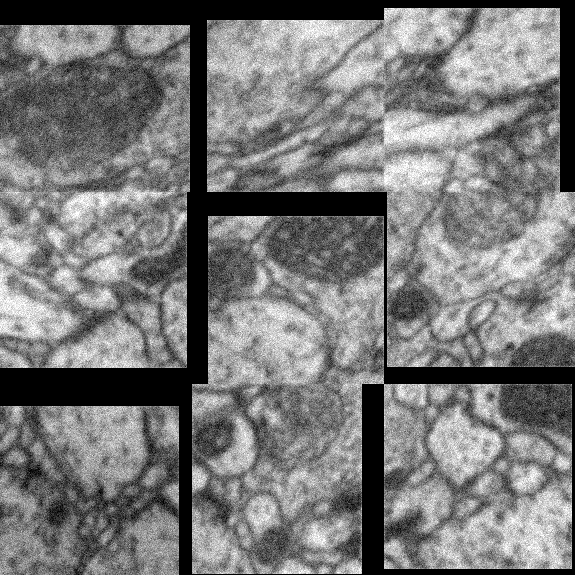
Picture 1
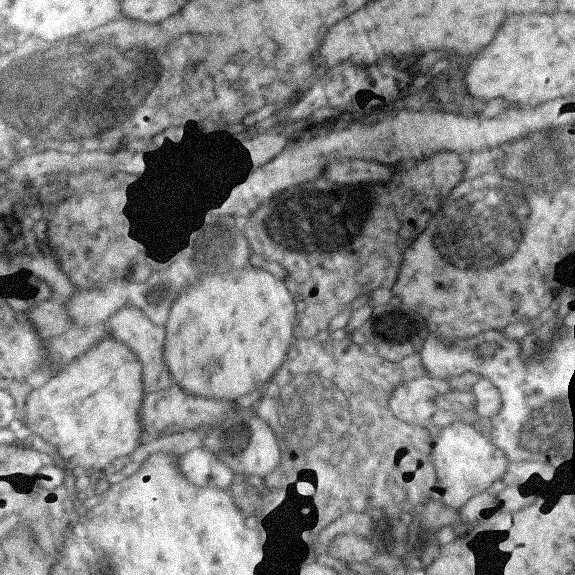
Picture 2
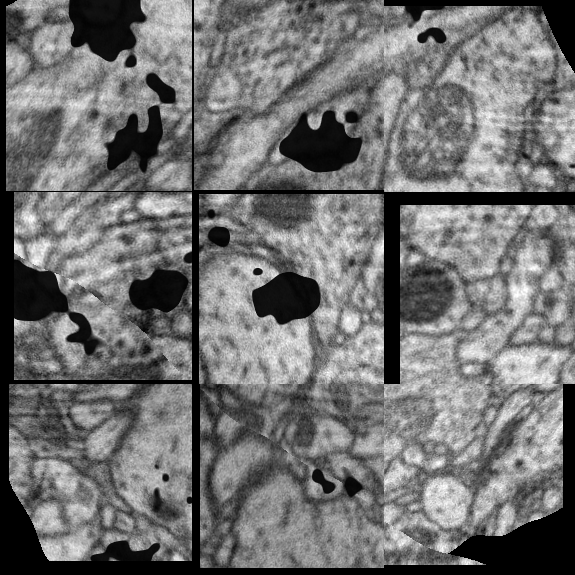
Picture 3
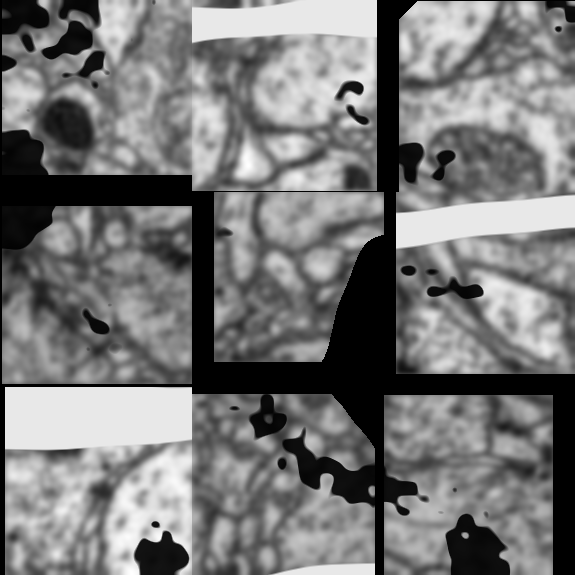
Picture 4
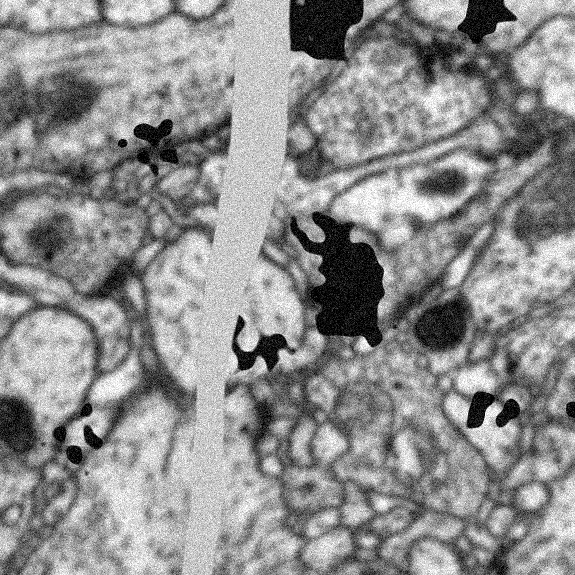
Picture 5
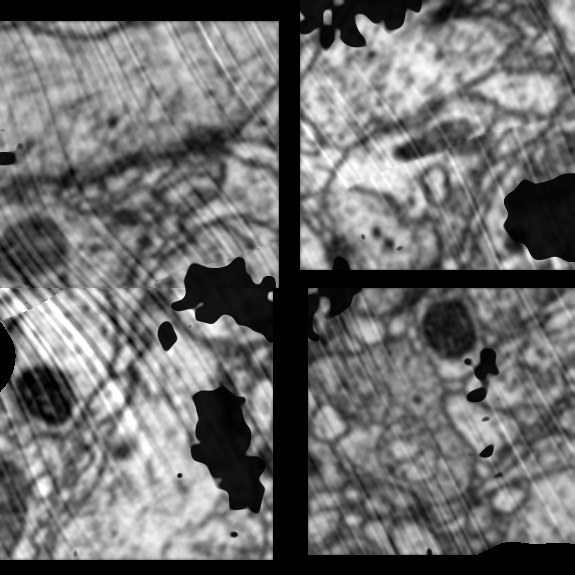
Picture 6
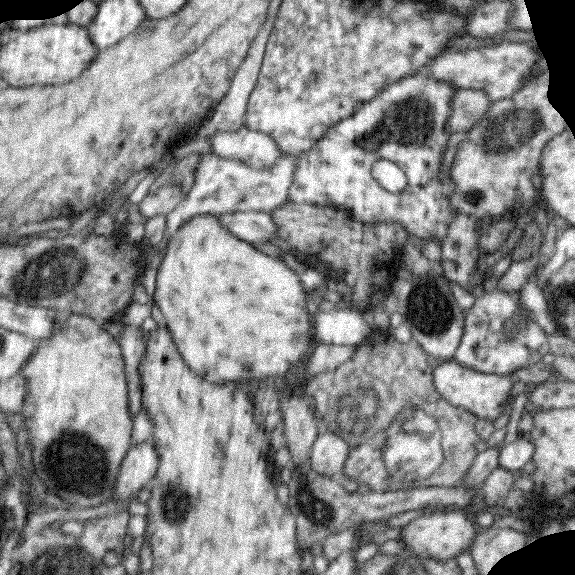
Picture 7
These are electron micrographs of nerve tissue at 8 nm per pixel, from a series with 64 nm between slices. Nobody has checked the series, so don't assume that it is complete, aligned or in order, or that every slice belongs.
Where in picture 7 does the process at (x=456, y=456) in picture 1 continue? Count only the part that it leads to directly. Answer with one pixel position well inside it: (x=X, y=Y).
(x=484, y=394)

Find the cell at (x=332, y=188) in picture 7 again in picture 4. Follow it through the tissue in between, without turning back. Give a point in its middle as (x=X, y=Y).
(x=528, y=319)

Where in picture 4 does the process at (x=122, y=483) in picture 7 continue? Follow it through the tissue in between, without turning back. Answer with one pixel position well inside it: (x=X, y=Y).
(x=289, y=146)

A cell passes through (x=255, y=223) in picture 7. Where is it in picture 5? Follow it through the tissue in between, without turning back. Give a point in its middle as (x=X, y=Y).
(x=211, y=216)

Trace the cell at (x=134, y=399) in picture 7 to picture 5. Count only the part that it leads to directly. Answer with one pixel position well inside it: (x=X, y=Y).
(x=50, y=288)

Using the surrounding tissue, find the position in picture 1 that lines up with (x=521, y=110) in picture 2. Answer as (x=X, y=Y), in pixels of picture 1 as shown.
(x=508, y=101)

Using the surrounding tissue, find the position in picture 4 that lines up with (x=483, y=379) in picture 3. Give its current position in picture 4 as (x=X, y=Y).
(x=138, y=29)

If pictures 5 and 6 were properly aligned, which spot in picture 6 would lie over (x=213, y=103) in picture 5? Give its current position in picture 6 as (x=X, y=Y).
(x=223, y=103)

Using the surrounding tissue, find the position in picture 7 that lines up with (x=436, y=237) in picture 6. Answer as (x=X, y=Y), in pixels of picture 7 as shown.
(x=403, y=218)

